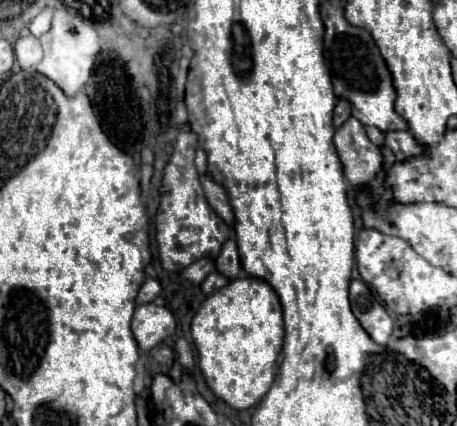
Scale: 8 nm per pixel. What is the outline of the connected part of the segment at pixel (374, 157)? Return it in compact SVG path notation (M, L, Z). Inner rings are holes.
M348 118L336 130L334 144L344 166L344 176L352 186L364 186L380 170L380 148L368 140L364 126L356 118Z

